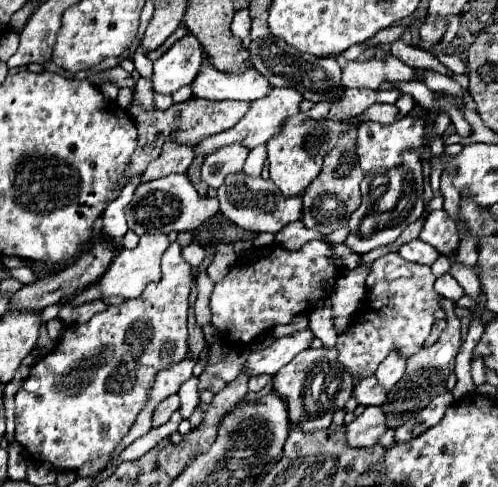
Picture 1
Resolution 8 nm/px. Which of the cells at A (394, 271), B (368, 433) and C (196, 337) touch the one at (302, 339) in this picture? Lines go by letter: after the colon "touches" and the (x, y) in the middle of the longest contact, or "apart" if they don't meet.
A: apart
B: apart
C: apart

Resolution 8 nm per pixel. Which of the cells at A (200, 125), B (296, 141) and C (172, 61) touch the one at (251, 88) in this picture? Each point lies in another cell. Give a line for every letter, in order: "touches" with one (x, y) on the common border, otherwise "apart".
A: touches (221, 100)
B: apart
C: touches (195, 76)

